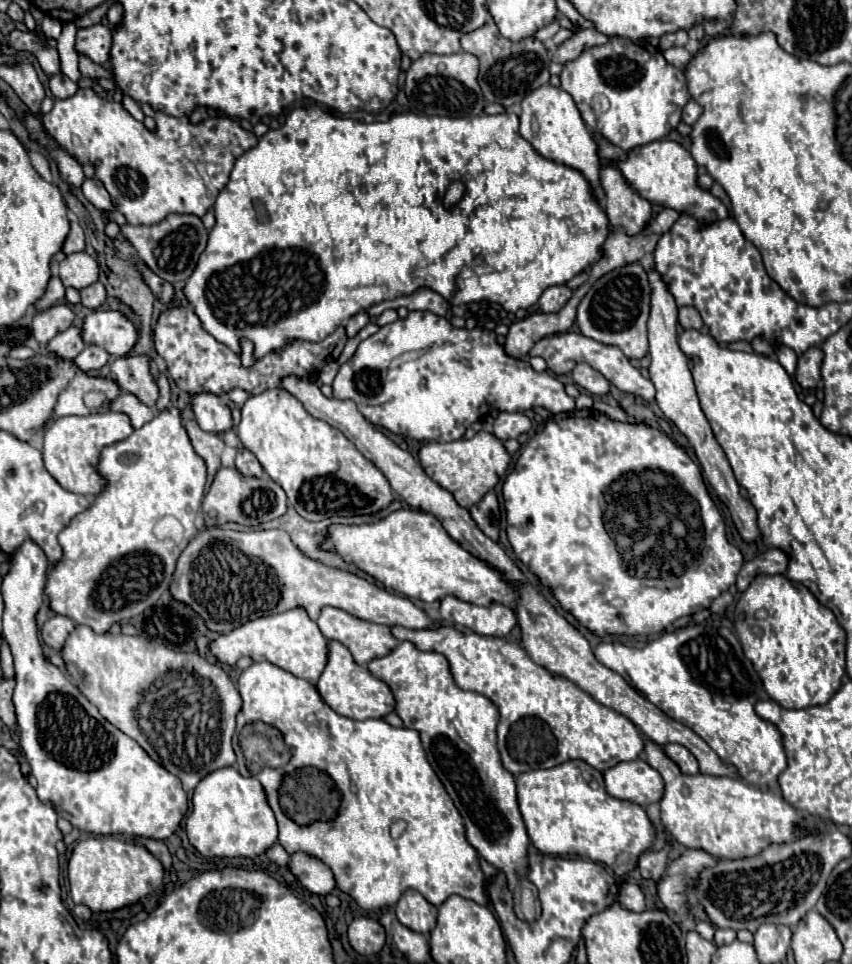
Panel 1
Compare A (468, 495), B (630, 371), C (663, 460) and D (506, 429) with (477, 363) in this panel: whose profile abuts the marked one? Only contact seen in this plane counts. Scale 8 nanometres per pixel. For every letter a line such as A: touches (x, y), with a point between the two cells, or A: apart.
A: touches (443, 442)
B: touches (554, 374)
C: touches (563, 412)
D: touches (514, 410)

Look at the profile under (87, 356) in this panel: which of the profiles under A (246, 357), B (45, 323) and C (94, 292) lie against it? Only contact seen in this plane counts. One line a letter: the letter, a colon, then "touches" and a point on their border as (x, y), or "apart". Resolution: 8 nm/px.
A: apart
B: apart
C: apart

